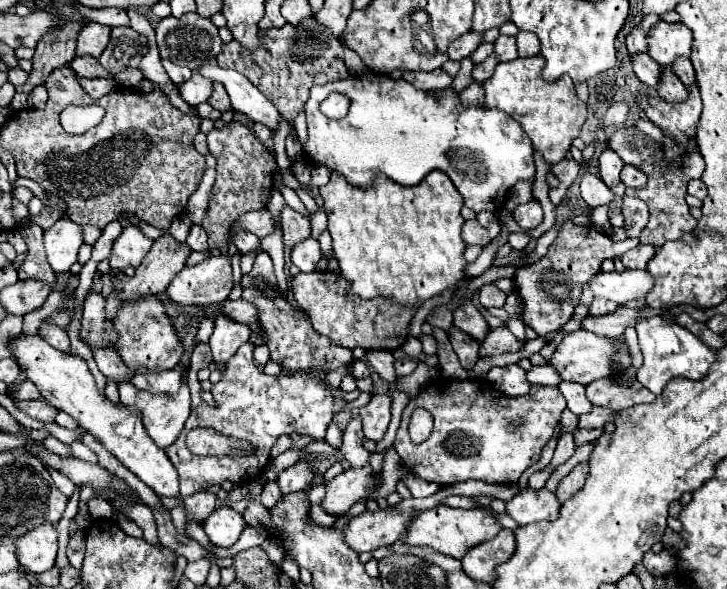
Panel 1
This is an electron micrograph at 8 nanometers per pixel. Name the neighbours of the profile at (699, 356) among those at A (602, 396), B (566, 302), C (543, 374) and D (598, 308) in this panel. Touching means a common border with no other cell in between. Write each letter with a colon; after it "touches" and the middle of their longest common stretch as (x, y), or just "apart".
A: touches (644, 385)
B: apart
C: apart
D: apart

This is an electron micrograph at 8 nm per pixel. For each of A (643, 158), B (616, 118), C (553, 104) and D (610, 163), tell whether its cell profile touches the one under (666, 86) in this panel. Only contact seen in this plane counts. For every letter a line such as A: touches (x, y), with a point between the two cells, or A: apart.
A: touches (675, 101)
B: apart
C: apart
D: apart

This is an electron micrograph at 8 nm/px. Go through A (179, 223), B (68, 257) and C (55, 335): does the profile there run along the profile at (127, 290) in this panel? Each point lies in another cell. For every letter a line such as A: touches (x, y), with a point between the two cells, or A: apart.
A: touches (175, 239)
B: apart
C: apart

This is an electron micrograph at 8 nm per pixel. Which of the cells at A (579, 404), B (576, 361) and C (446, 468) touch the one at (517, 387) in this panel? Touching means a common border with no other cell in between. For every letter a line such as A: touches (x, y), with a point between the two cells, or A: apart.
A: apart
B: apart
C: touches (505, 393)

